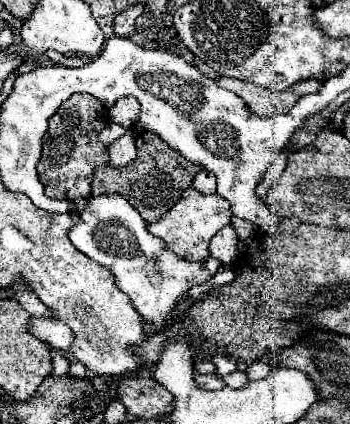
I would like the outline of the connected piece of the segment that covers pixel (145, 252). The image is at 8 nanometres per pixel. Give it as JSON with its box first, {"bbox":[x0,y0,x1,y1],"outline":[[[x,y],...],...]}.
{"bbox":[69,194,221,334],"outline":[[[119,194],[91,198],[87,208],[79,212],[79,222],[71,228],[69,238],[85,256],[105,268],[111,268],[117,288],[129,296],[135,310],[155,330],[155,334],[169,328],[165,322],[171,318],[171,312],[179,300],[187,296],[189,288],[211,280],[221,266],[211,256],[205,262],[187,262],[173,254],[173,250],[169,250],[147,230],[147,222],[141,218],[141,214]]]}

